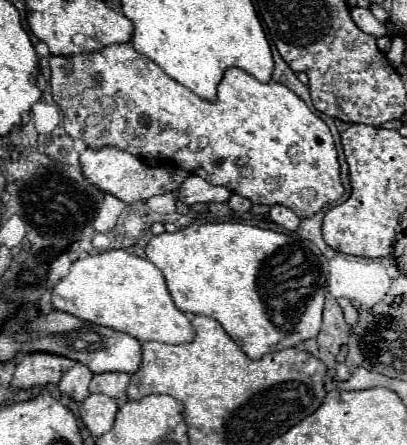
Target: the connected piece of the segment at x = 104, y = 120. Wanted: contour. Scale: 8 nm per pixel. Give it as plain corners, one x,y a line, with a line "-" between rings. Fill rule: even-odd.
113,43
107,45
99,51
87,51
87,53
79,53
79,55
71,55
71,57
51,57
49,59
49,67
51,67
51,95
55,99
55,103
61,107
63,113
63,127
67,131
67,135
71,139
81,139
85,141
89,147
107,147
113,145
117,149
123,149
135,157
139,157
143,163
157,167
157,165
179,165
181,169
187,169
189,173
201,173
201,177
211,183
211,185
223,185
227,187
231,193
237,193
241,197
247,197
253,203
263,203
263,205
287,205
289,209
293,209
299,217
311,217
317,211
325,209
329,203
337,201
343,195
343,185
339,181
339,161
337,161
337,149
333,143
333,137
329,133
329,127
305,105
305,101
301,97
297,97
289,87
277,83
277,81
269,81
269,83
261,83
255,77
251,77
249,73
245,73
243,69
231,67
225,71
219,87
217,87
217,99
215,101
205,101
197,95
193,95
193,91
189,91
187,87
179,85
175,79
171,79
169,75
165,75
165,71
155,65
151,59
147,59
145,55
137,53
133,49
131,43

